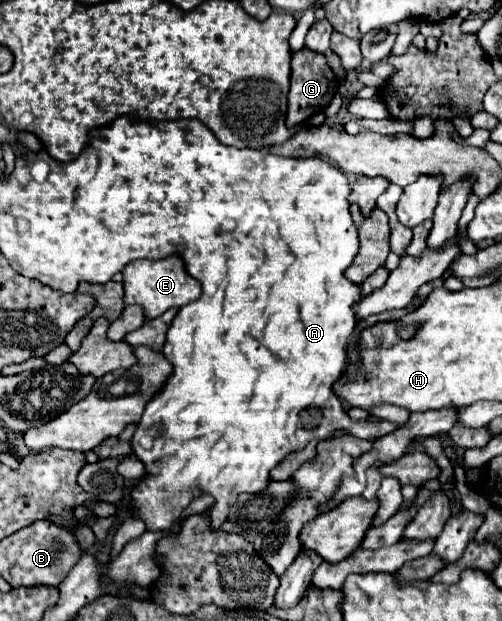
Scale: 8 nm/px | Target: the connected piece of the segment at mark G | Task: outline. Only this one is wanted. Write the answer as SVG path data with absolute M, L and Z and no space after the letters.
M301 48L299 52L293 52L291 62L291 90L289 90L289 108L287 108L287 128L295 128L315 116L317 112L323 112L327 104L337 94L335 74L327 64L327 58L309 50Z

